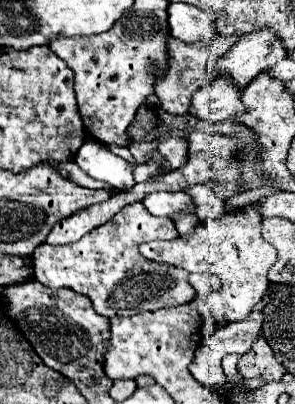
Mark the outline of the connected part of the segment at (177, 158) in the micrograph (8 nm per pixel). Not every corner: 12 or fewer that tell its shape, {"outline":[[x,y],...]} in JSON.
{"outline":[[166,138],[158,152],[172,170],[184,166],[188,156],[184,138]]}

